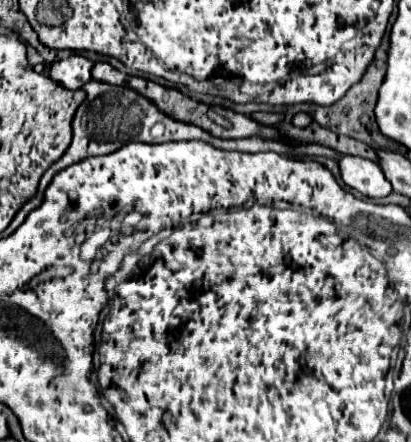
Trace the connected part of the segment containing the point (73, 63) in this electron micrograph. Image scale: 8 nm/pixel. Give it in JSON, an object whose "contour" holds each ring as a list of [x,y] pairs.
{"contour":[[[73,54],[65,60],[55,62],[49,70],[49,76],[61,82],[65,88],[77,90],[77,88],[83,88],[91,80],[91,68],[93,68],[93,62],[89,58]]]}

